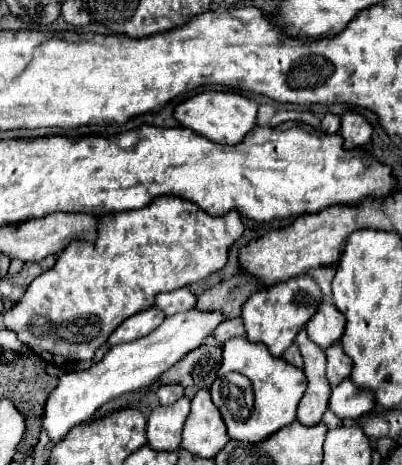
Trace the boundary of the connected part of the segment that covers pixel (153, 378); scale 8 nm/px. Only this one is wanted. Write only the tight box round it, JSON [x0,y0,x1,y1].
[42,309,222,443]

